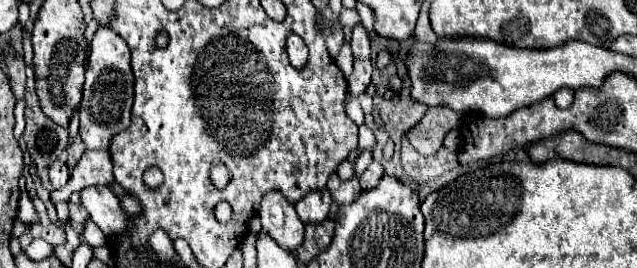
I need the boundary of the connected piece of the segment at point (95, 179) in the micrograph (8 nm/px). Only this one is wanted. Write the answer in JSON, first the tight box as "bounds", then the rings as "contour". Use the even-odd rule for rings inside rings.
{"bounds":[50,150,114,204],"contour":[[[86,150],[82,154],[76,168],[72,170],[70,182],[59,190],[55,190],[50,195],[53,204],[59,201],[68,201],[69,196],[78,192],[80,188],[88,184],[98,184],[98,186],[108,186],[114,180],[112,176],[112,160],[108,150]]]}

